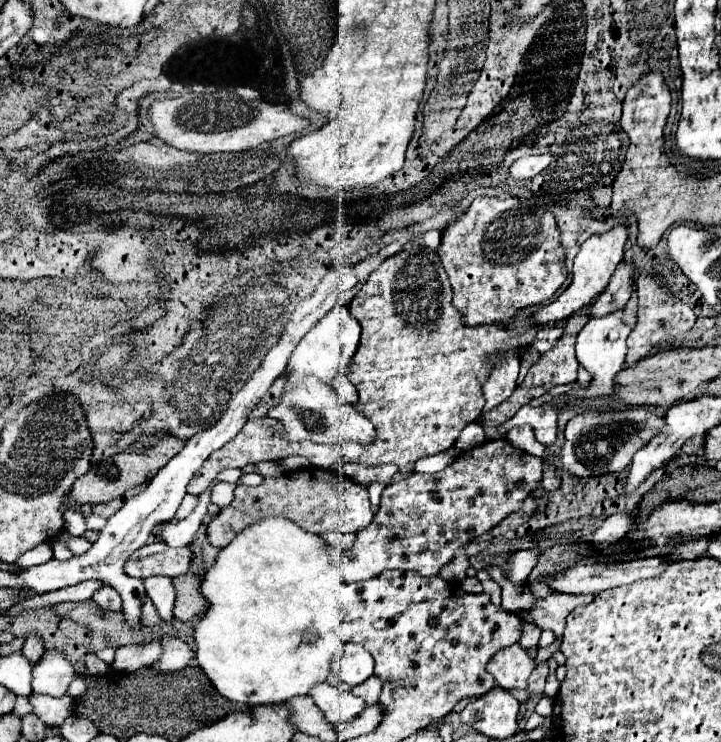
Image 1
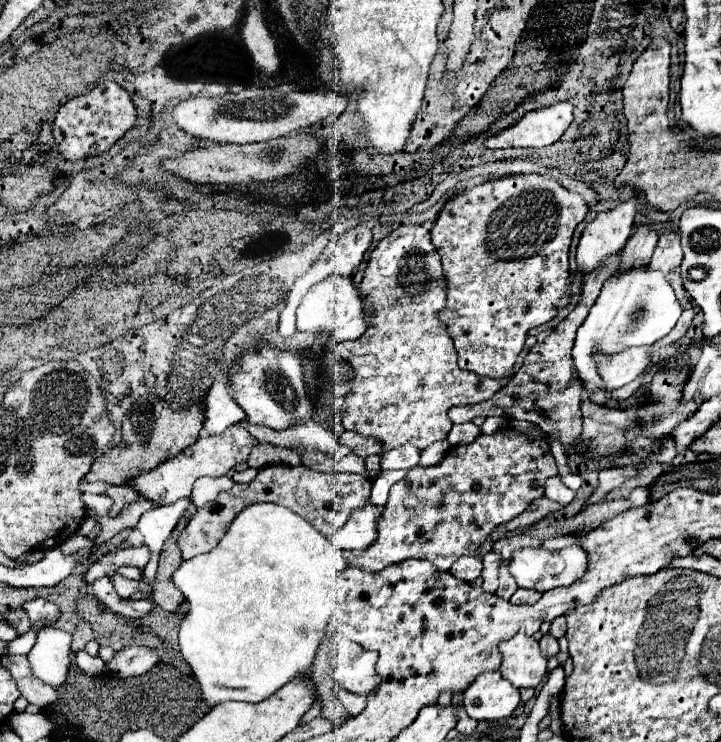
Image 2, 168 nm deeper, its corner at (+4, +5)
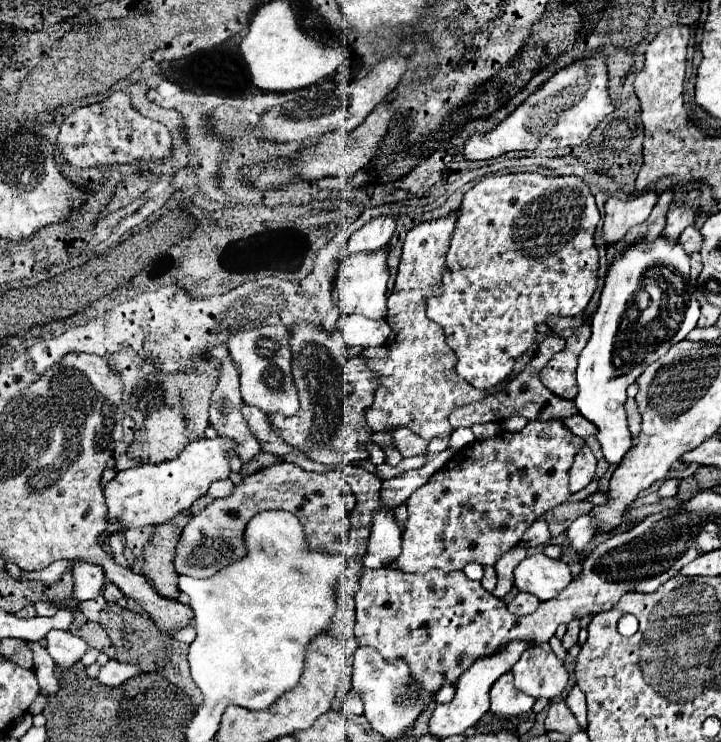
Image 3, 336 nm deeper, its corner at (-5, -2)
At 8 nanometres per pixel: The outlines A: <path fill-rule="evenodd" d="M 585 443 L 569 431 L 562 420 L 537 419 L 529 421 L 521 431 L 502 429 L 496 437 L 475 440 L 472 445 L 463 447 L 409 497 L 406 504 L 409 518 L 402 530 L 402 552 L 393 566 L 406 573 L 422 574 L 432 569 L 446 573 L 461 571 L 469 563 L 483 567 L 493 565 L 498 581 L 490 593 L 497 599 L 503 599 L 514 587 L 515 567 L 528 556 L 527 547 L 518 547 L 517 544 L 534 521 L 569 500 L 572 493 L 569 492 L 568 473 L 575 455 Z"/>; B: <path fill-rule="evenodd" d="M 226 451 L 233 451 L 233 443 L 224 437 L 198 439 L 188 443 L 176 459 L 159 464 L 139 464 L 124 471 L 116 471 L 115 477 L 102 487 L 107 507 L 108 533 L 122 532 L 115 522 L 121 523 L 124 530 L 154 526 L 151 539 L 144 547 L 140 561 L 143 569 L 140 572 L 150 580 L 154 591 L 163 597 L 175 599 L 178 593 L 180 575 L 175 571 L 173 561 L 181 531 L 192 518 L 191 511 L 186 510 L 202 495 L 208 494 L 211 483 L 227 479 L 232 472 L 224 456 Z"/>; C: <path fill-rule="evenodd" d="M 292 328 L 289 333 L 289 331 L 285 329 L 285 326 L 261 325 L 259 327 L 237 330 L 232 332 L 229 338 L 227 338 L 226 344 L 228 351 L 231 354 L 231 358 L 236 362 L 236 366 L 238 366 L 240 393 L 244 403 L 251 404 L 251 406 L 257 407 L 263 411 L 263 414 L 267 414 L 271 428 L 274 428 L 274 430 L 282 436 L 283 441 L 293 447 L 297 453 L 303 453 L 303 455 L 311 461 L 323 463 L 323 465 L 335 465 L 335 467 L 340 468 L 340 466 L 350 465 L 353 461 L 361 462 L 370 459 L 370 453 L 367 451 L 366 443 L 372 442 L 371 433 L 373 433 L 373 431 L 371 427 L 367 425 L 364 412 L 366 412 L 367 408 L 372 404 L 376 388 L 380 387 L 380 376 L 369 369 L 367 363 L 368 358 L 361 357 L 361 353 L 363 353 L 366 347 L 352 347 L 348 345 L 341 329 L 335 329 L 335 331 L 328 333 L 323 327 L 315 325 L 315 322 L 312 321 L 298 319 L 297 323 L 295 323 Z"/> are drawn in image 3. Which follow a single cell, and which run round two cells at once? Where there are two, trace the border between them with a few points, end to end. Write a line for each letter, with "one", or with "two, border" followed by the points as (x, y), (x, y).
A: two, border (516, 546), (507, 550), (494, 565)
B: two, border (185, 510), (174, 514), (166, 522), (154, 526)
C: two, border (290, 333), (287, 340), (290, 371), (299, 409), (291, 416), (267, 414)

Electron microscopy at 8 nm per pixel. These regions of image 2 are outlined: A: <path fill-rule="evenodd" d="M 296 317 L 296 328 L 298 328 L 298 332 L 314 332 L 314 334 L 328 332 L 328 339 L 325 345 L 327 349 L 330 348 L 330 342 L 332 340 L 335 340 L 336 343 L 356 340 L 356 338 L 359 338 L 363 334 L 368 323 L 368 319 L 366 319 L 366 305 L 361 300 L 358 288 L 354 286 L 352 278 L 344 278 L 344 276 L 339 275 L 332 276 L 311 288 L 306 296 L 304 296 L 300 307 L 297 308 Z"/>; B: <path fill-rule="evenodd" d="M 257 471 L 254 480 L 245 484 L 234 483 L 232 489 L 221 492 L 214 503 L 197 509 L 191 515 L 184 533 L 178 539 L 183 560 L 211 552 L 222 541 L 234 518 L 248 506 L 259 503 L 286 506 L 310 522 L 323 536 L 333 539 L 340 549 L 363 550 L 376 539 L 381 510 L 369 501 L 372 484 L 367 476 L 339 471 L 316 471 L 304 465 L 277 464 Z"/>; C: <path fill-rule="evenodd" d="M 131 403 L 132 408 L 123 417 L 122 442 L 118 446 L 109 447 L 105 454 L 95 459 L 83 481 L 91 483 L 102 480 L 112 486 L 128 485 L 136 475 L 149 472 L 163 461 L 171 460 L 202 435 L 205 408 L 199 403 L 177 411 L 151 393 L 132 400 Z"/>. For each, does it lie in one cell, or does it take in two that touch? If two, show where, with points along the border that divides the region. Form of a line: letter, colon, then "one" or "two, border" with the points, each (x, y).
A: one
B: two, border (368, 500), (349, 517), (334, 534), (333, 538)
C: one

